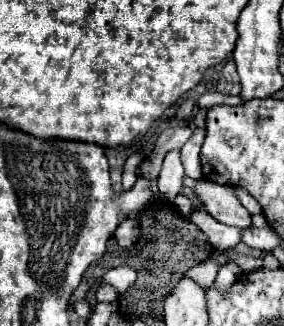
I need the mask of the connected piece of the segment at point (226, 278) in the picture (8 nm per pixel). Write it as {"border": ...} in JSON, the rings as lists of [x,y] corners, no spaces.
{"border":[[[228,262],[226,266],[222,266],[222,268],[218,270],[218,276],[216,276],[214,286],[224,292],[230,284],[234,284],[234,280],[238,278],[238,272],[240,272],[240,268],[236,268],[234,262]]]}

